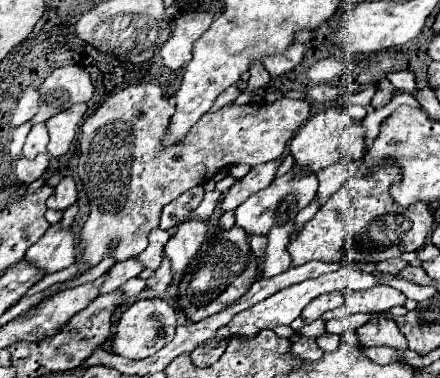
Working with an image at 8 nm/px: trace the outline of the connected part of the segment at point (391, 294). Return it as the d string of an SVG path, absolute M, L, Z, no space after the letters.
M388 285L370 287L368 291L348 291L344 289L344 303L338 309L326 311L322 315L324 321L340 319L354 313L384 313L394 305L404 305L406 297L402 291L396 291Z

